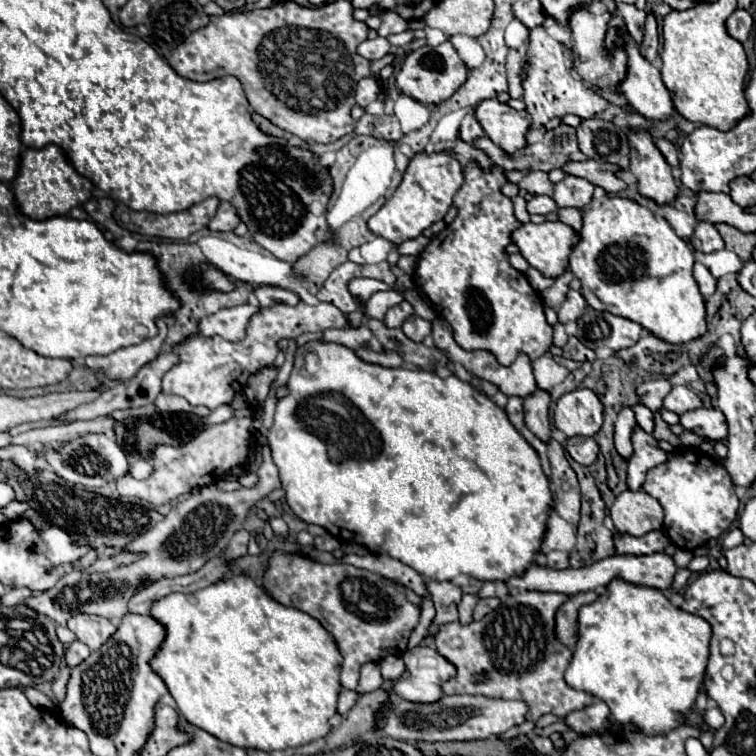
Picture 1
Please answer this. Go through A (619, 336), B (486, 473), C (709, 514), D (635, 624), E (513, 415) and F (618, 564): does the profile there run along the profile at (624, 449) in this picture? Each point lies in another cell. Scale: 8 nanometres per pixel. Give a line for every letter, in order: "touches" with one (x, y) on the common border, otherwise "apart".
A: apart
B: apart
C: apart
D: apart
E: apart
F: apart

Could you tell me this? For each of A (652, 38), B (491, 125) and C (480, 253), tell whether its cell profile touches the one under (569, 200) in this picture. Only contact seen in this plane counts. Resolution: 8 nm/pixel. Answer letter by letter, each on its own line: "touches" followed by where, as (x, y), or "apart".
A: apart
B: apart
C: apart

